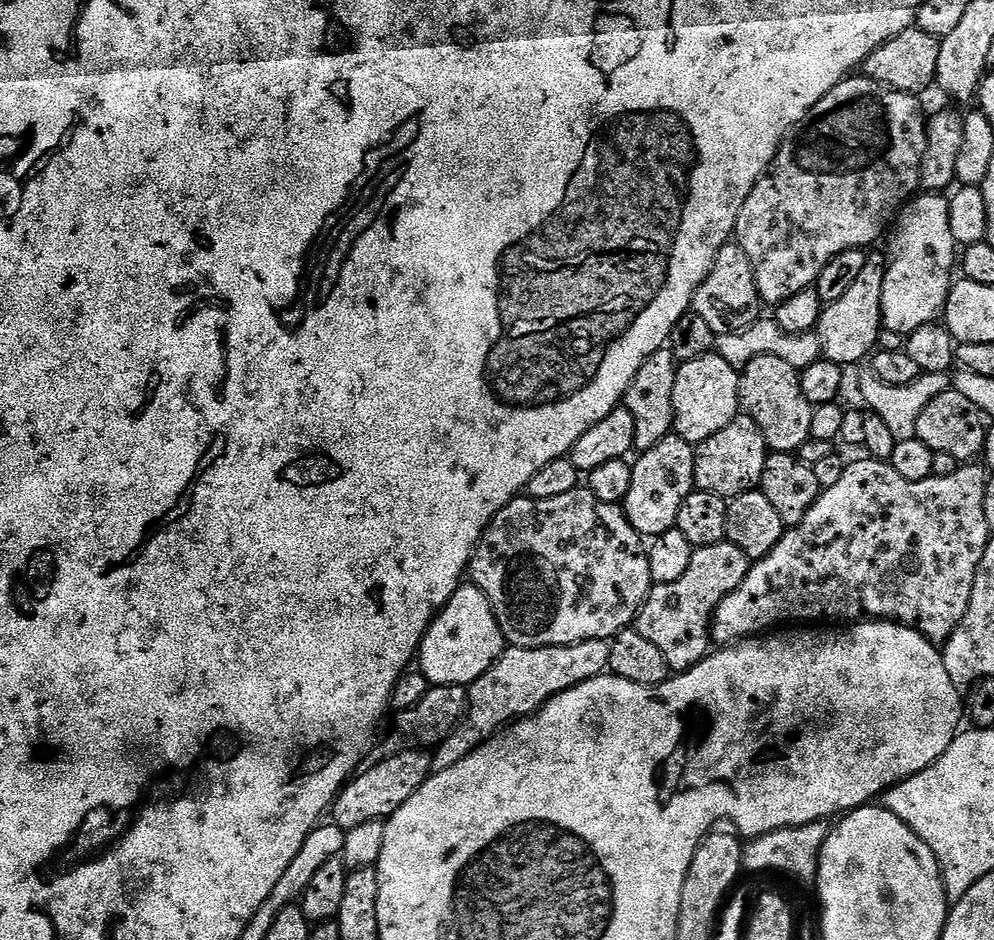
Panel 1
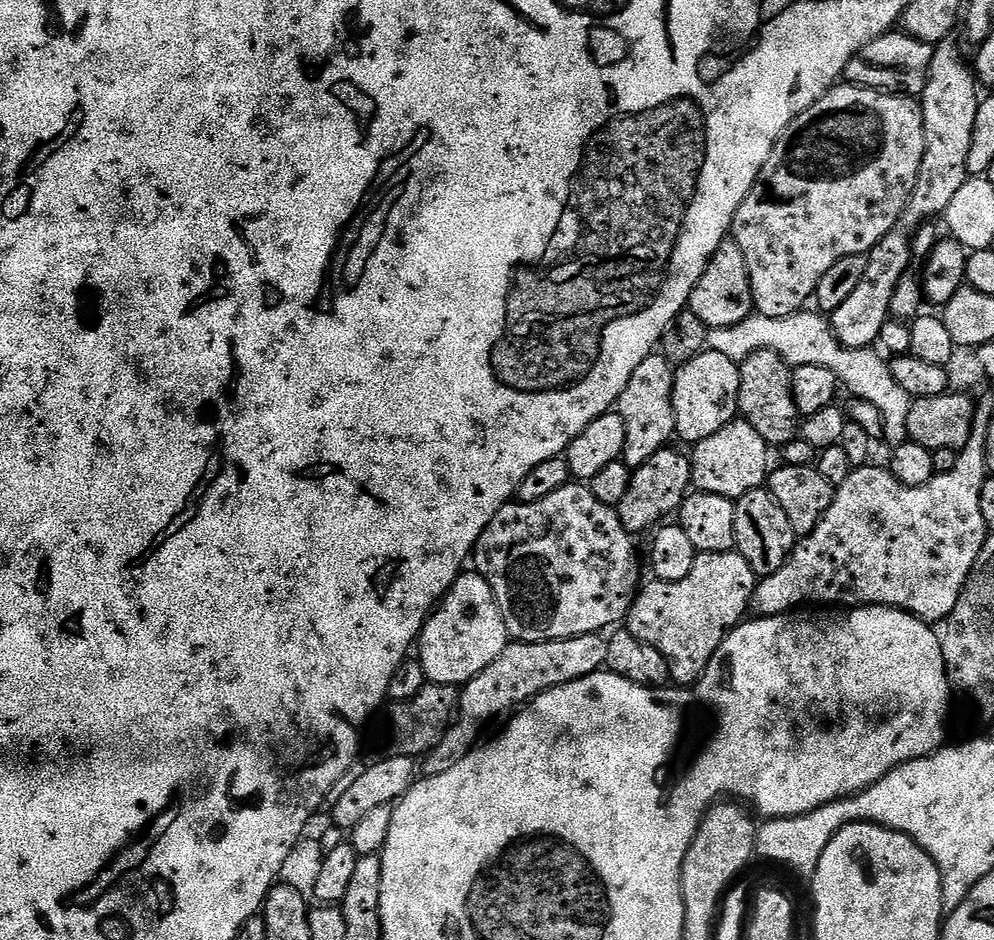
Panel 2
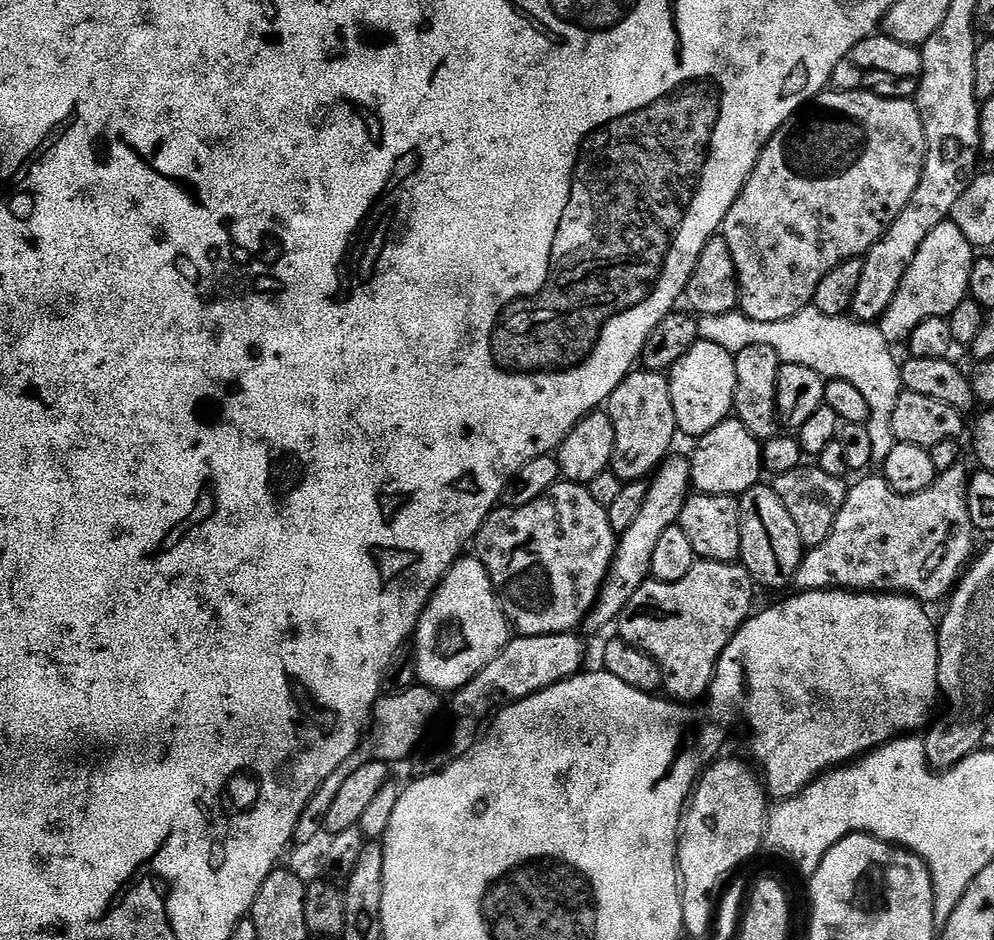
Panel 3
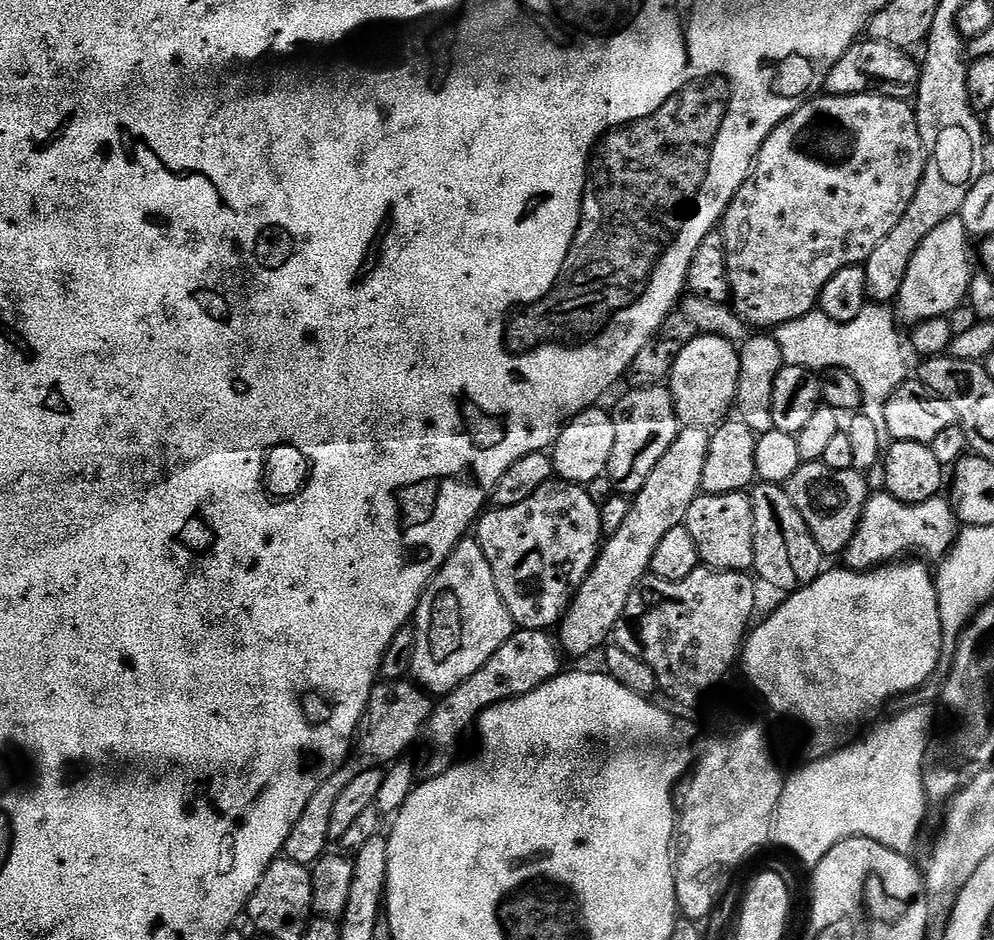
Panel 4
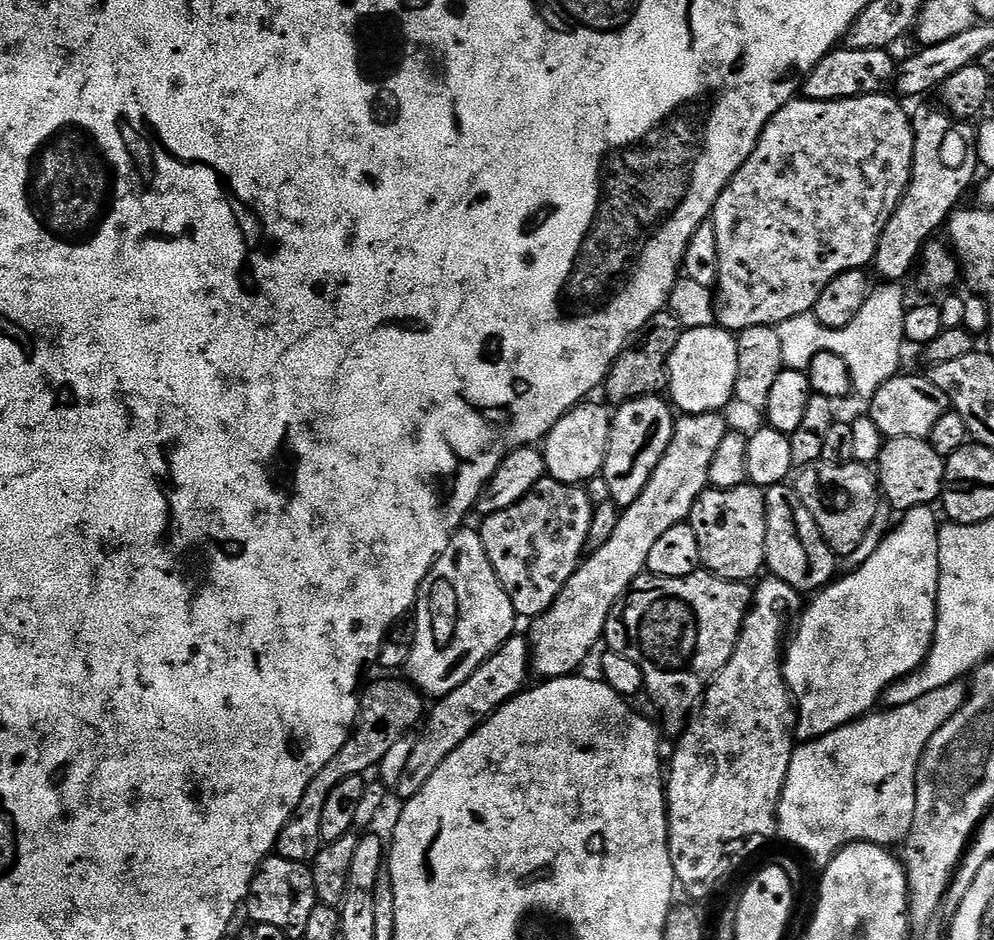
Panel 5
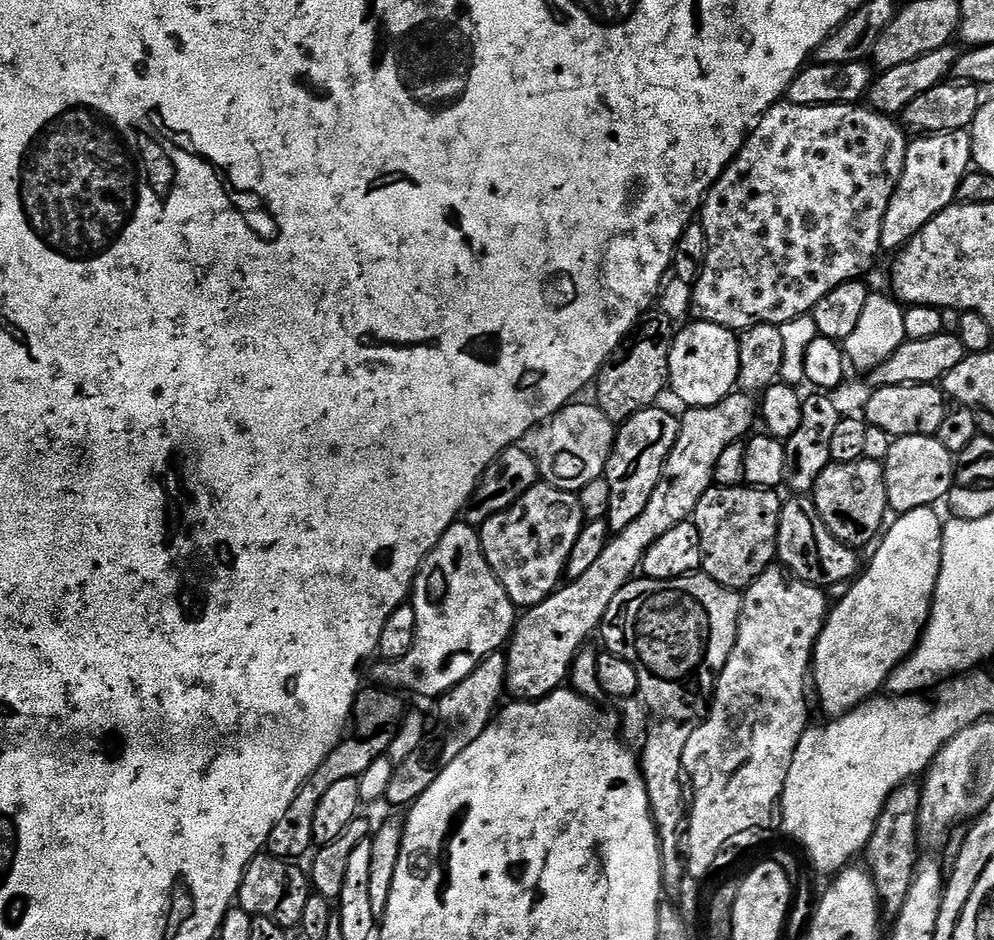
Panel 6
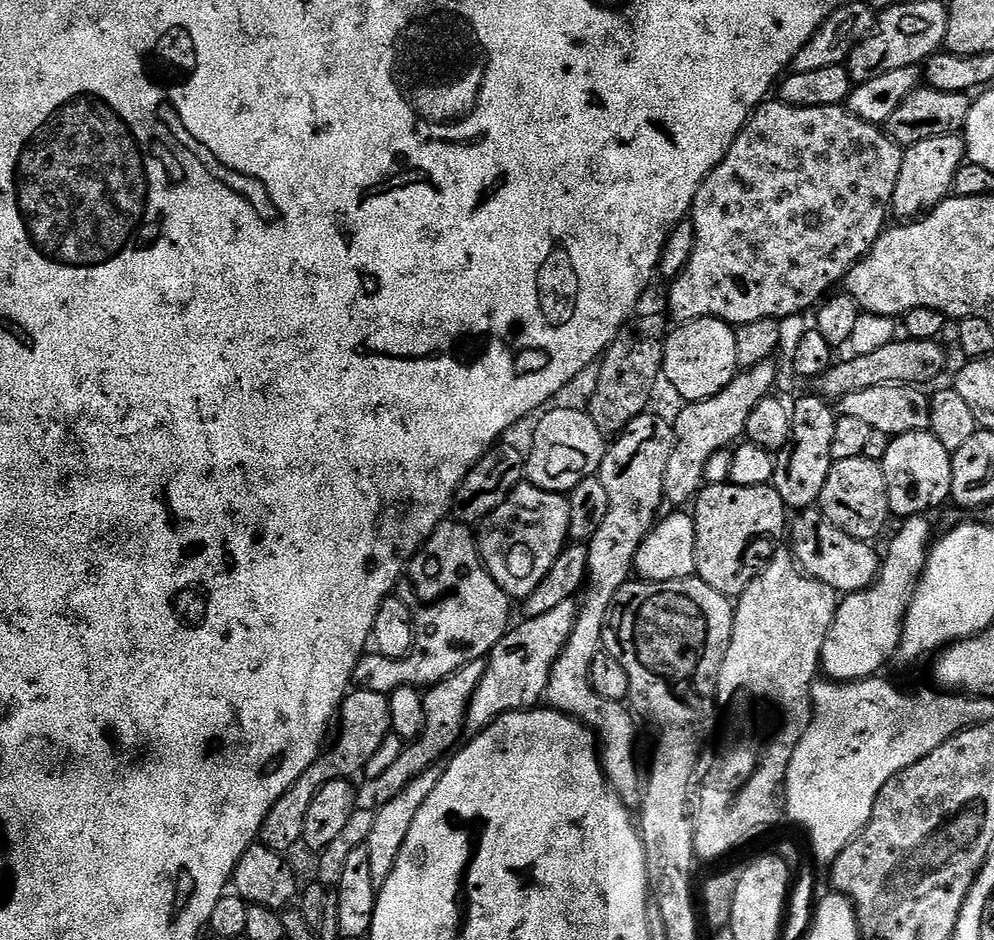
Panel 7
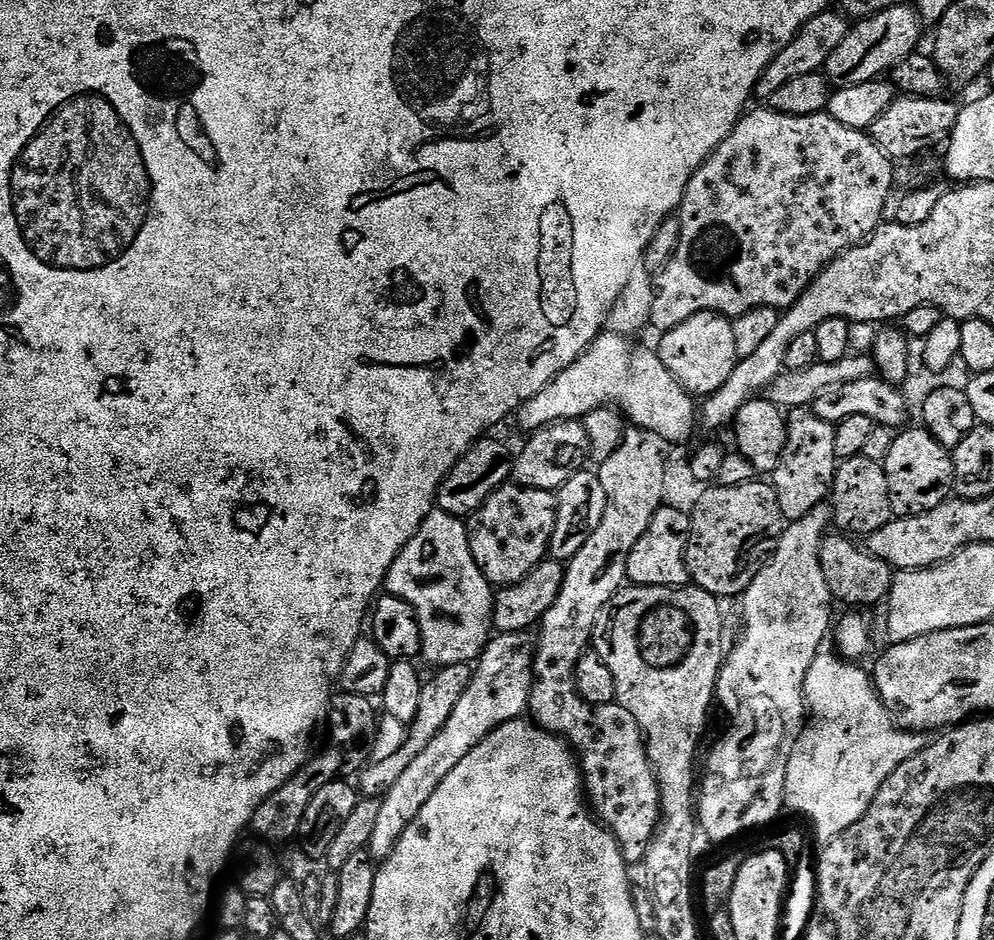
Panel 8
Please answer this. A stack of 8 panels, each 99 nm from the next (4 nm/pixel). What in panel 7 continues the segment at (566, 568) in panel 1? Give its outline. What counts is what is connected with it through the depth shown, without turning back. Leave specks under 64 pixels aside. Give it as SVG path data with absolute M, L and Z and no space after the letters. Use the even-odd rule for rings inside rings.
M521 482L513 492L505 498L502 506L495 508L479 525L476 536L476 548L480 551L480 561L484 569L491 574L494 582L513 601L523 602L529 594L546 578L550 566L558 558L558 554L569 543L568 527L570 526L569 497L558 492L547 492L538 486Z

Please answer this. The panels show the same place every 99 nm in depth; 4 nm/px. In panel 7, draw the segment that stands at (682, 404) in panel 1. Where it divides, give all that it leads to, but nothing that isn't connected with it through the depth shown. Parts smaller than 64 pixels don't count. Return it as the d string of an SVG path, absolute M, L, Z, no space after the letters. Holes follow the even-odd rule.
M707 316L701 320L690 320L673 327L664 340L665 381L672 383L672 388L681 396L681 401L695 402L718 394L736 377L738 371L738 346L736 328Z

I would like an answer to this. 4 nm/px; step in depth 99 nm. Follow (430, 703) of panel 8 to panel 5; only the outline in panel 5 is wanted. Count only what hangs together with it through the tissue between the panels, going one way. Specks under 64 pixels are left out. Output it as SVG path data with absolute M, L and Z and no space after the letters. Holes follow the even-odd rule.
M513 634L489 660L482 662L482 666L474 670L474 674L470 674L470 678L466 678L466 682L462 682L462 686L439 697L433 703L436 704L433 708L431 705L430 715L423 725L424 737L421 735L417 739L416 749L410 754L410 762L406 762L402 778L394 785L394 792L401 796L401 801L406 802L411 796L418 794L422 786L430 782L434 770L438 770L438 766L442 766L442 762L446 762L446 758L450 758L450 754L454 754L454 750L458 750L458 746L466 742L466 738L474 735L480 725L507 700L513 700L520 692L525 691L529 683L528 676L530 677L530 645L523 635Z

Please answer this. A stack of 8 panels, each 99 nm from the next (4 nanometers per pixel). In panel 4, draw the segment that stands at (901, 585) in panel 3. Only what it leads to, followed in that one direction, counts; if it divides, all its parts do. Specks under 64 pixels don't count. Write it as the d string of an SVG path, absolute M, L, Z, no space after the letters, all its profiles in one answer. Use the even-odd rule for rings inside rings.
M873 491L862 510L858 530L854 538L850 538L848 548L842 553L842 564L853 572L870 572L873 568L911 557L908 556L911 552L916 555L913 557L923 558L928 562L939 562L956 543L961 528L951 499L943 495L930 498L921 504L903 504L888 492Z

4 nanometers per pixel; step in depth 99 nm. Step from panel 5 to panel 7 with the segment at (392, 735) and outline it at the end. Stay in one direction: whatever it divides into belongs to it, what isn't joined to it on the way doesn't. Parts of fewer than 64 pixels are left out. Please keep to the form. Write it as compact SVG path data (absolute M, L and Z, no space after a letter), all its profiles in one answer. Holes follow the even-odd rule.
M359 687L349 691L340 704L338 728L339 724L340 737L337 738L336 745L332 749L329 747L319 756L308 767L306 774L302 774L302 778L298 778L298 782L291 790L282 794L282 798L278 798L278 802L274 802L270 814L266 814L258 840L270 850L288 854L295 844L299 845L303 841L306 810L310 810L310 802L314 802L318 790L322 790L322 786L326 786L326 782L356 778L359 772L363 773L367 769L371 760L376 759L378 753L383 749L380 747L383 746L384 739L392 732L388 696L383 692Z

